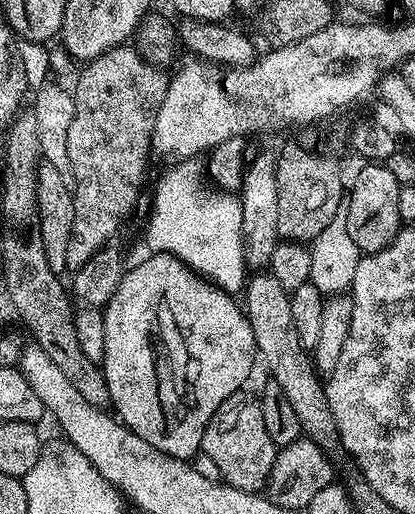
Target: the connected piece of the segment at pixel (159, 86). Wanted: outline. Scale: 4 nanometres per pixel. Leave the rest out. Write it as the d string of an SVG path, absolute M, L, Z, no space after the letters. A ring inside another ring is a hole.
M131 45L115 46L102 56L91 59L74 79L74 120L66 140L70 152L70 168L74 168L76 189L72 191L72 231L66 244L65 267L75 272L105 249L104 246L120 230L140 202L144 181L148 178L148 157L153 157L152 137L158 110L168 91L169 79L151 66L149 59Z

